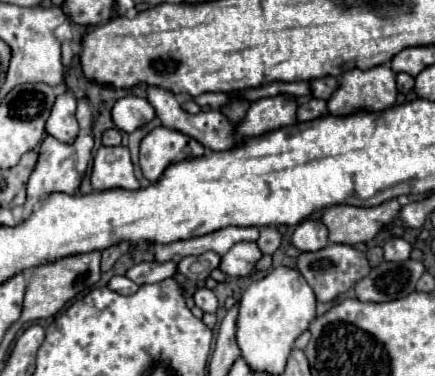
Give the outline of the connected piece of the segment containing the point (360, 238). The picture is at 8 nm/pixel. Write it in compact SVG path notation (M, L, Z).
M389 200L373 208L341 204L325 208L321 220L329 230L329 242L353 246L373 240L385 226L393 222L399 210L401 204L397 200Z

